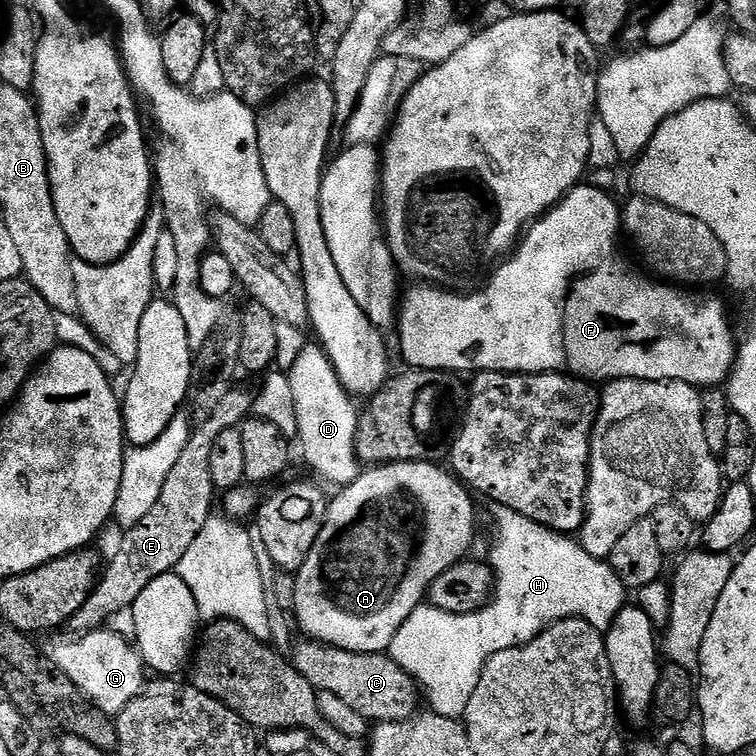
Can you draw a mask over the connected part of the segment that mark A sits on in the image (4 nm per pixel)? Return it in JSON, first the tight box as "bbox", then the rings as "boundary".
{"bbox":[294,459,476,653],"boundary":[[[423,459],[369,467],[353,484],[341,487],[336,492],[337,496],[331,497],[322,530],[318,534],[306,562],[294,576],[296,581],[294,617],[296,616],[297,622],[300,623],[301,630],[309,636],[305,636],[309,641],[319,642],[321,645],[342,652],[387,653],[394,642],[394,634],[398,634],[402,622],[406,622],[406,618],[410,618],[413,610],[421,607],[434,578],[438,578],[438,574],[450,570],[450,566],[459,564],[471,553],[468,551],[471,550],[472,543],[476,540],[476,504],[472,501],[473,493],[461,484],[447,467],[439,468],[436,464],[428,463],[427,459]]]}

